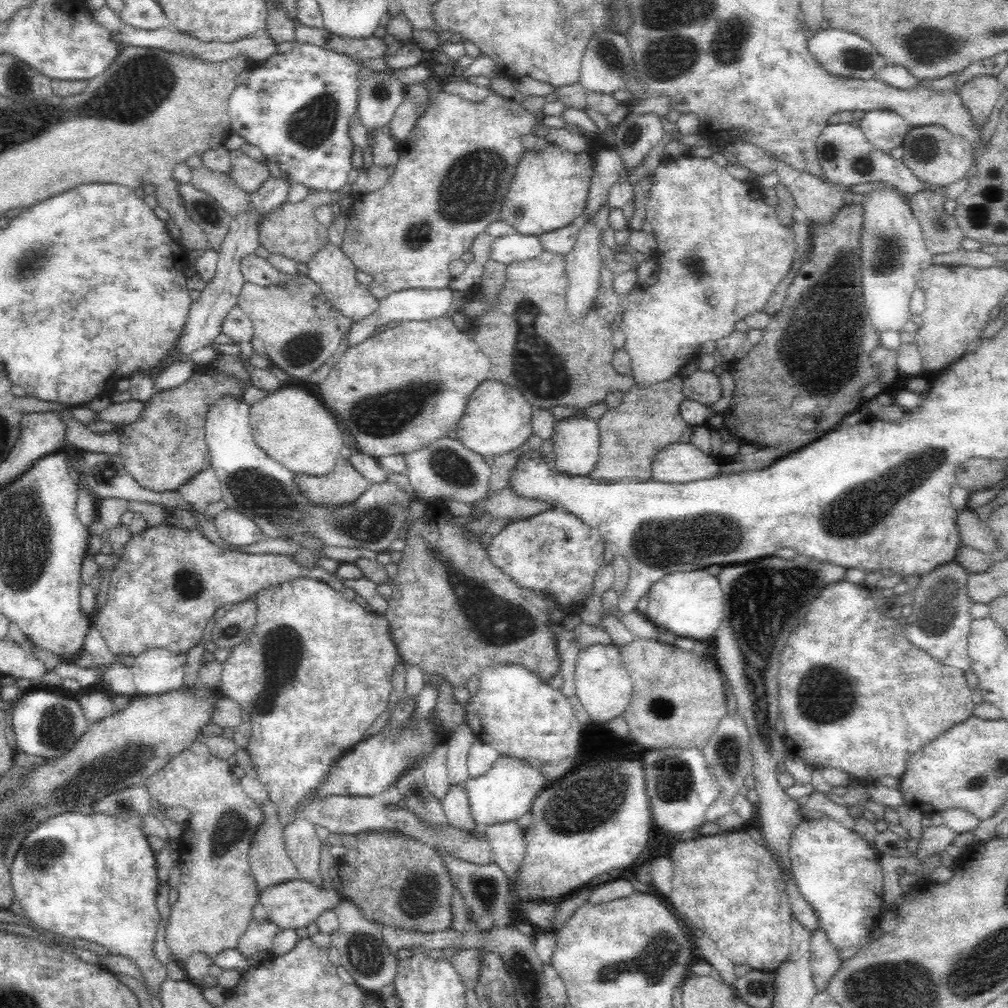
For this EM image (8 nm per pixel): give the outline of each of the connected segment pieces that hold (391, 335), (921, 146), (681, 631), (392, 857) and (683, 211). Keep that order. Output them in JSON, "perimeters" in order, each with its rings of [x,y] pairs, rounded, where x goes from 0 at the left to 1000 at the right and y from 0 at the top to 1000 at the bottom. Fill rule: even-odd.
{"perimeters":[[[[440,313],[427,317],[399,318],[397,322],[383,326],[379,329],[372,328],[367,335],[363,335],[357,341],[345,344],[341,351],[335,356],[333,363],[327,368],[321,379],[315,382],[315,393],[321,399],[321,403],[335,416],[339,425],[344,426],[355,438],[355,444],[361,450],[372,452],[374,455],[388,450],[405,450],[412,446],[417,446],[426,440],[429,440],[436,435],[440,435],[444,429],[451,427],[454,418],[460,411],[463,397],[468,388],[482,376],[485,375],[487,359],[485,355],[476,347],[476,344],[463,333],[463,329],[454,326],[448,314]]],[[[932,123],[904,126],[900,131],[895,146],[897,147],[896,162],[907,172],[909,177],[922,184],[940,185],[955,181],[964,163],[965,148],[958,138],[944,133]]],[[[699,564],[666,567],[645,582],[642,592],[639,609],[642,615],[673,632],[693,636],[708,634],[717,617],[718,587],[712,573]]],[[[357,825],[353,830],[354,839],[339,851],[336,873],[342,891],[354,898],[363,913],[423,927],[448,920],[448,874],[433,843],[396,825]]],[[[680,154],[673,158],[660,157],[649,169],[649,177],[643,191],[640,208],[640,216],[645,220],[652,240],[647,253],[653,265],[652,278],[647,284],[636,286],[636,284],[632,283],[629,288],[615,293],[614,301],[617,315],[612,315],[615,319],[614,326],[617,327],[618,333],[620,333],[618,346],[625,352],[627,372],[633,382],[646,382],[675,371],[676,366],[694,349],[694,342],[697,339],[700,339],[700,337],[711,338],[724,333],[728,329],[728,321],[732,317],[736,317],[738,313],[744,313],[748,310],[757,309],[762,296],[766,295],[769,286],[785,267],[788,252],[793,247],[788,237],[786,225],[780,225],[778,221],[774,221],[769,206],[758,200],[758,190],[749,181],[730,178],[722,172],[720,166],[710,163],[705,156],[693,157],[692,155]]]]}

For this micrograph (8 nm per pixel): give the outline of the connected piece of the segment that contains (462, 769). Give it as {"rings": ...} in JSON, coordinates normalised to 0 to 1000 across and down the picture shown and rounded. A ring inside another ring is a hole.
{"rings":[[[462,716],[453,720],[442,730],[445,780],[452,780],[452,778],[458,780],[465,773],[463,764],[464,746],[472,732],[473,730],[466,724]]]}

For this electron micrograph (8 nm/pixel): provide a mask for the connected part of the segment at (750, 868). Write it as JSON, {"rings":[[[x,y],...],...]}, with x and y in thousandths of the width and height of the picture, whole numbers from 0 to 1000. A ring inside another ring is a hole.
{"rings":[[[722,823],[710,828],[679,829],[662,847],[668,859],[665,899],[681,923],[693,923],[710,938],[718,950],[754,964],[769,965],[785,943],[785,901],[774,859],[757,835],[749,835],[741,825]]]}

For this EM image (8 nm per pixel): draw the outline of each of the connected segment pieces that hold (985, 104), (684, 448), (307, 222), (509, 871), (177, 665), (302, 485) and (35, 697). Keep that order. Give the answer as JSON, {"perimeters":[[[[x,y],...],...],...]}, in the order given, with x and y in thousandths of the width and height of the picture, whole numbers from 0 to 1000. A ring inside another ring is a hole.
{"perimeters":[[[[970,74],[952,86],[952,98],[964,112],[964,120],[968,126],[974,126],[980,119],[992,91],[987,75]]],[[[672,438],[649,452],[645,466],[652,478],[683,479],[712,472],[714,459],[687,439]]],[[[341,184],[335,190],[313,189],[306,191],[305,194],[292,201],[282,201],[278,206],[270,208],[268,212],[260,214],[258,224],[256,224],[256,238],[258,243],[264,245],[267,251],[279,252],[296,260],[306,260],[314,248],[324,243],[326,232],[324,225],[313,218],[313,208],[319,202],[335,201],[335,198],[347,192],[347,186]]],[[[504,814],[482,818],[479,823],[489,843],[489,855],[498,861],[505,873],[510,873],[523,840],[521,821],[512,814]]],[[[147,644],[135,651],[130,666],[135,689],[163,688],[183,679],[183,659],[165,644]]],[[[339,451],[335,453],[327,470],[323,472],[294,470],[292,478],[298,489],[310,501],[331,505],[351,499],[368,482],[368,479]]],[[[42,682],[30,684],[21,692],[17,692],[10,708],[13,711],[12,723],[16,733],[14,745],[47,753],[56,752],[71,742],[89,717],[75,693],[60,690]]]]}

